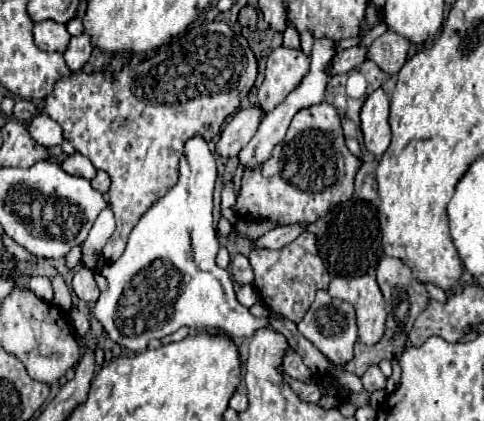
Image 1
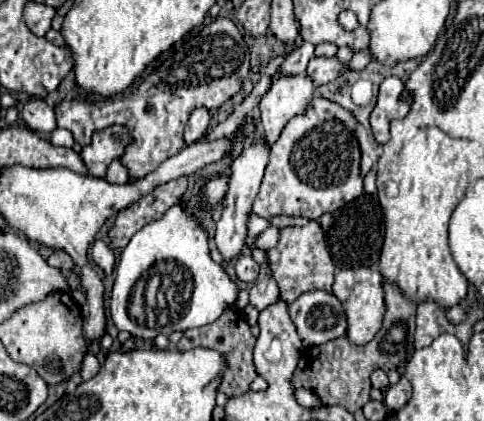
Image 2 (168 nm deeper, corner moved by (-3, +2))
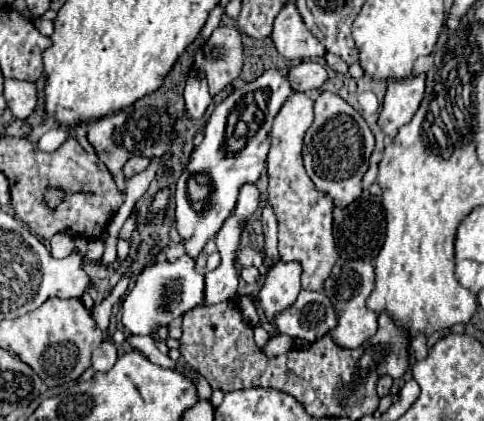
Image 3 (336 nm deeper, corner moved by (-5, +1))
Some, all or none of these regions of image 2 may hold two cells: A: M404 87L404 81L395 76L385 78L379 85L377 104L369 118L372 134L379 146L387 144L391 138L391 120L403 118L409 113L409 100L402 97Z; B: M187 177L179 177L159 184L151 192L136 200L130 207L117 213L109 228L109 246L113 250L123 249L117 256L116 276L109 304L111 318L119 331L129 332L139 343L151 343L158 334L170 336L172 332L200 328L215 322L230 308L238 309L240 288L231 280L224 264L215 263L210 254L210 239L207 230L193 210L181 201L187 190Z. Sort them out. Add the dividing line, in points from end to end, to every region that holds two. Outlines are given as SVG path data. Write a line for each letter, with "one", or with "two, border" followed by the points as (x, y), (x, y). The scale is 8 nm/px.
A: one
B: two, border (180, 200), (172, 204), (156, 219), (145, 223), (121, 248)

